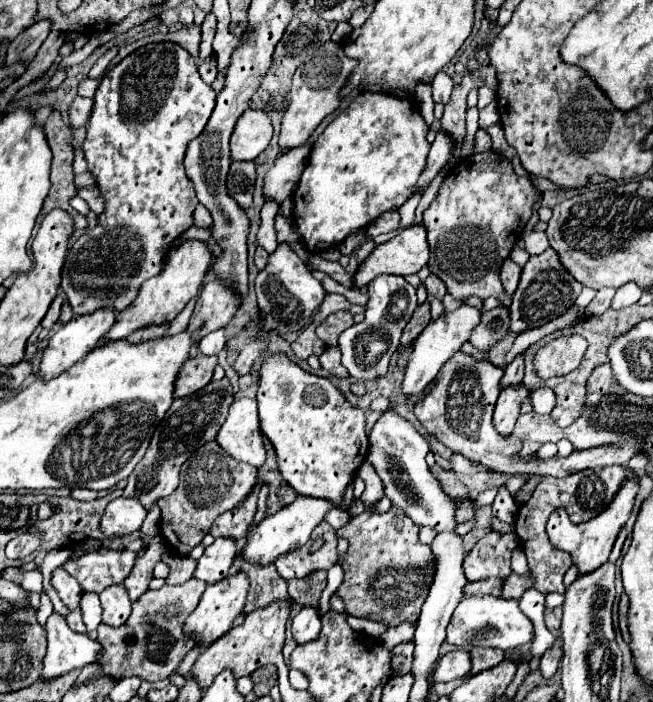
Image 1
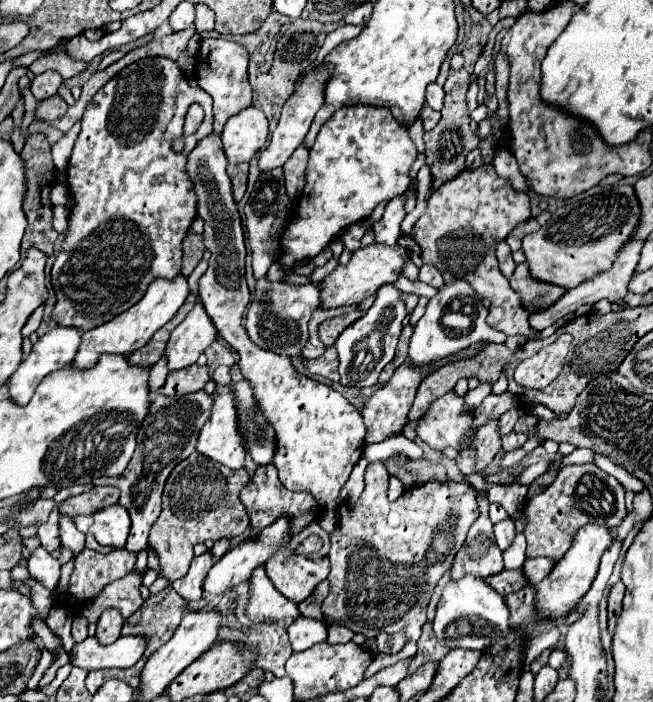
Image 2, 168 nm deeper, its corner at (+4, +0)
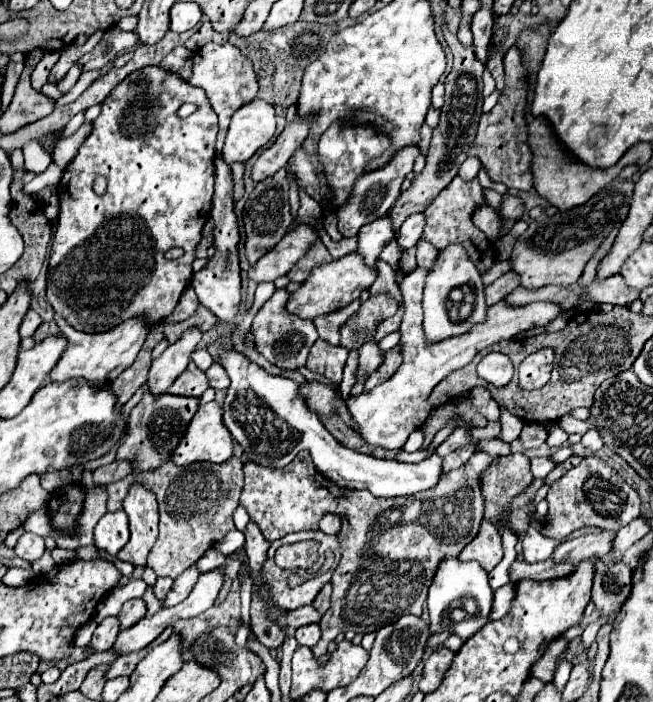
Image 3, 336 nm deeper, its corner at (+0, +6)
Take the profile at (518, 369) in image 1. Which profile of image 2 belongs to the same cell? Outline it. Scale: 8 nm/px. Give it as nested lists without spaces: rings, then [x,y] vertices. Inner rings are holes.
[[[508,390],[504,394],[488,394],[474,412],[474,428],[480,428],[490,418],[500,418],[504,412],[508,412],[514,406],[518,406],[518,396]]]

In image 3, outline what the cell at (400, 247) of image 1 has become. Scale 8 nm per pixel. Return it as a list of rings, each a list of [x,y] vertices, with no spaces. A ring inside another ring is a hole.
[[[348,254],[344,258],[332,260],[330,264],[322,264],[322,266],[314,266],[314,270],[310,272],[310,278],[306,278],[302,282],[302,286],[292,292],[286,310],[290,314],[296,314],[304,320],[314,320],[322,314],[330,314],[338,308],[348,306],[352,300],[356,300],[364,290],[368,290],[372,286],[372,282],[378,278],[378,272],[374,272],[372,268],[368,268],[362,258],[358,254]]]

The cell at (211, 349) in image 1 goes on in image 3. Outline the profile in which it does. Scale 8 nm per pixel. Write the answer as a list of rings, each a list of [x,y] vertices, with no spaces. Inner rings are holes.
[[[196,350],[194,356],[192,356],[192,362],[194,362],[200,370],[208,370],[214,360],[212,360],[212,356],[210,356],[208,350]]]

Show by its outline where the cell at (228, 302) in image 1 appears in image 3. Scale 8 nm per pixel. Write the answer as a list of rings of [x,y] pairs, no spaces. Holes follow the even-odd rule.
[[[198,328],[186,330],[176,344],[170,344],[162,352],[162,356],[152,362],[146,384],[154,396],[164,394],[166,388],[186,370],[186,366],[190,362],[190,354],[196,350],[200,336],[202,336],[202,332]]]

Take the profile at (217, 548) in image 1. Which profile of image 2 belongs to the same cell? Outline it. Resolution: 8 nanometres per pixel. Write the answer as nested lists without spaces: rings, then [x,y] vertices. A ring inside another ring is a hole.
[[[204,552],[202,556],[194,556],[192,564],[190,564],[190,570],[186,576],[174,580],[170,586],[182,596],[182,598],[188,598],[188,600],[200,600],[202,598],[202,584],[204,584],[204,578],[206,578],[206,572],[214,566],[214,556],[212,552]]]

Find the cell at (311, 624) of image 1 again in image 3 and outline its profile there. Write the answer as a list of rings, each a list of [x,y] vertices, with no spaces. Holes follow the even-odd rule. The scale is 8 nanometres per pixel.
[[[308,624],[296,630],[296,640],[300,646],[312,648],[320,640],[320,626],[318,624]]]

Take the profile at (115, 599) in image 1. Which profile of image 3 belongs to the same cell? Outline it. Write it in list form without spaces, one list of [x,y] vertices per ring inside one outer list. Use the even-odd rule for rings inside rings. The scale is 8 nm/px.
[[[116,616],[104,618],[104,620],[98,624],[98,628],[96,628],[94,636],[92,636],[92,642],[90,642],[92,650],[94,650],[94,652],[106,652],[106,650],[110,650],[110,648],[114,646],[114,642],[116,642],[118,632],[120,632],[118,618],[116,618]]]

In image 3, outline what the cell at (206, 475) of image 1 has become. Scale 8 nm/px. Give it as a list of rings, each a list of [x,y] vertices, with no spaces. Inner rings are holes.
[[[230,458],[222,464],[194,462],[190,466],[164,464],[150,472],[132,472],[130,476],[108,484],[108,510],[116,512],[128,494],[128,484],[142,484],[156,494],[160,506],[160,536],[152,552],[148,554],[148,564],[156,576],[176,578],[182,570],[190,568],[208,548],[220,542],[230,530],[234,530],[232,512],[238,506],[240,490],[244,484],[242,460]]]

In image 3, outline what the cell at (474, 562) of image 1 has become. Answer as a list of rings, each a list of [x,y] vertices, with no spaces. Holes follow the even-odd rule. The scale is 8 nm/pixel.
[[[484,520],[478,536],[460,552],[458,558],[476,560],[486,572],[490,572],[502,560],[502,540],[498,530]]]

